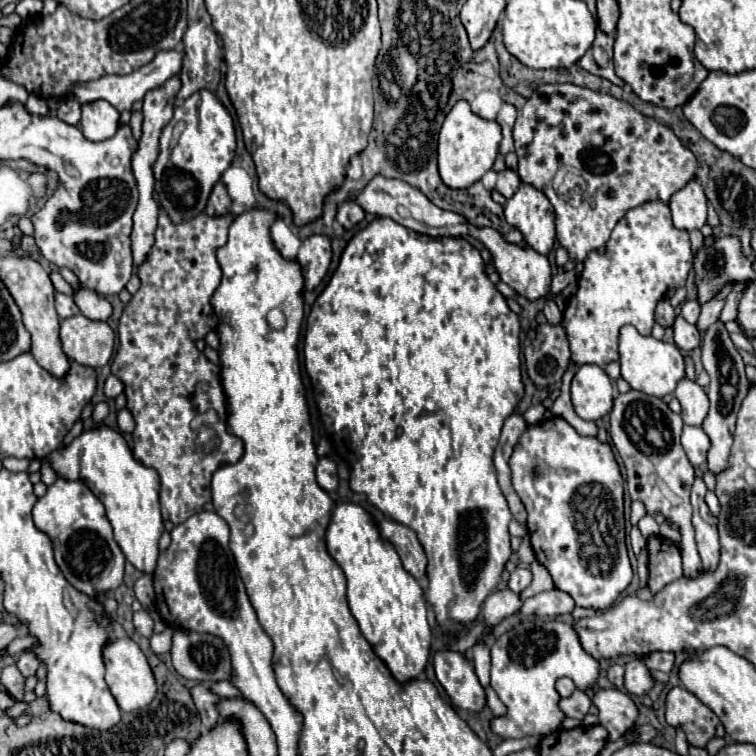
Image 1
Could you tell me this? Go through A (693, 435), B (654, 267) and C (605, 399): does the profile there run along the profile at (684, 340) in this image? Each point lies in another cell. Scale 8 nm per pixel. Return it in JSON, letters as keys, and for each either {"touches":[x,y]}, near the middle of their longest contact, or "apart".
{"A":"apart","B":"apart","C":"apart"}

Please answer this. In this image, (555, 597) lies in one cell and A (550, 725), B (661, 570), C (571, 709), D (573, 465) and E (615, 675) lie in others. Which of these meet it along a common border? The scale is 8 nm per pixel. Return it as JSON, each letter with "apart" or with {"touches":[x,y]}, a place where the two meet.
{"A":{"touches":[541,615]},"B":"apart","C":"apart","D":{"touches":[568,594]},"E":"apart"}

